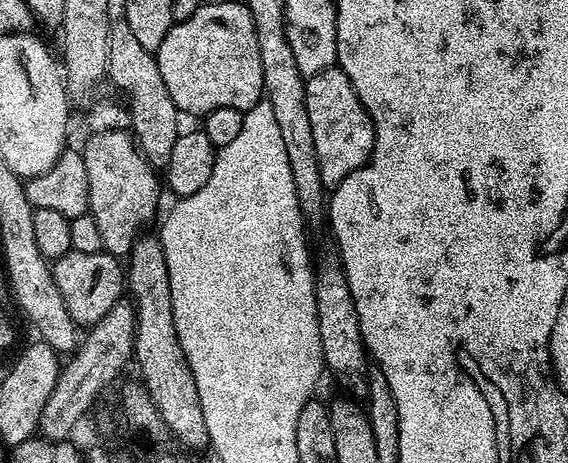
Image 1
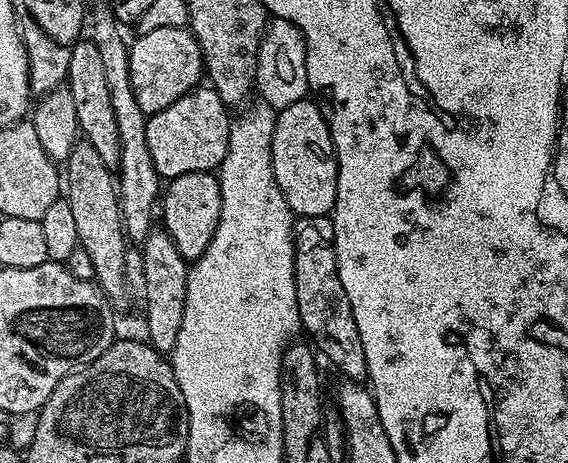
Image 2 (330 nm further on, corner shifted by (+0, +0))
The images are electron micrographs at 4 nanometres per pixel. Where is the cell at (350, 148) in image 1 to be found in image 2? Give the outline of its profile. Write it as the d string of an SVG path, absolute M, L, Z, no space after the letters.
M305 98L277 111L272 165L278 190L282 190L282 198L286 198L293 217L326 216L335 208L338 194L336 151L326 118L315 99Z

